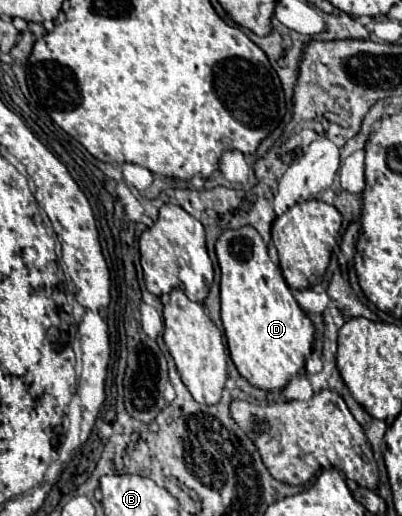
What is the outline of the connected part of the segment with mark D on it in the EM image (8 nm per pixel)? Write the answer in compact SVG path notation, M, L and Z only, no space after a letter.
M239 227L239 229L227 229L215 243L217 261L221 267L221 321L223 331L227 337L229 355L239 369L239 373L255 387L265 391L277 391L283 389L291 377L295 377L309 357L309 351L313 349L313 323L309 317L297 307L297 301L287 287L279 267L269 259L267 245L257 233L255 227Z

